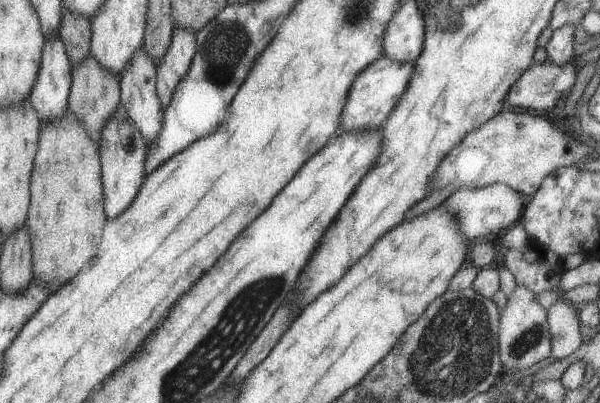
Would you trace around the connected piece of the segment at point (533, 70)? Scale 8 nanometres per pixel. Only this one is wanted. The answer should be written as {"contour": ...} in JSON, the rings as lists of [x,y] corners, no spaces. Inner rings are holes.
{"contour":[[[549,60],[531,63],[505,94],[505,104],[508,102],[511,108],[533,108],[549,114],[556,100],[566,99],[571,94],[577,71],[578,68],[569,62],[563,66]]]}

